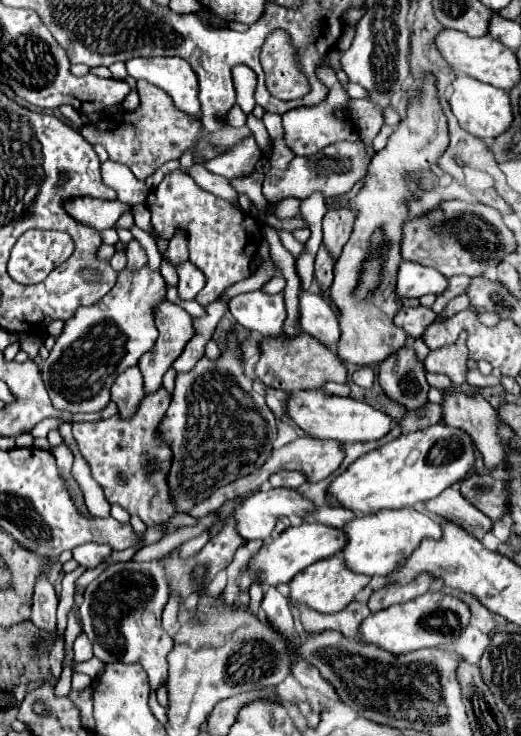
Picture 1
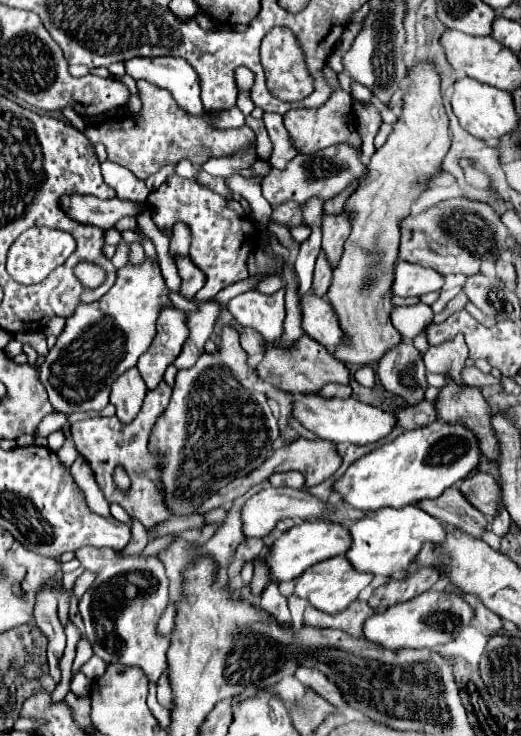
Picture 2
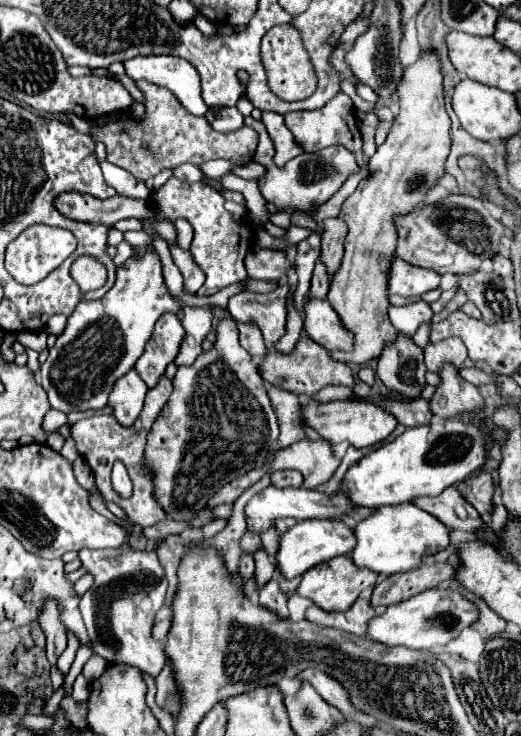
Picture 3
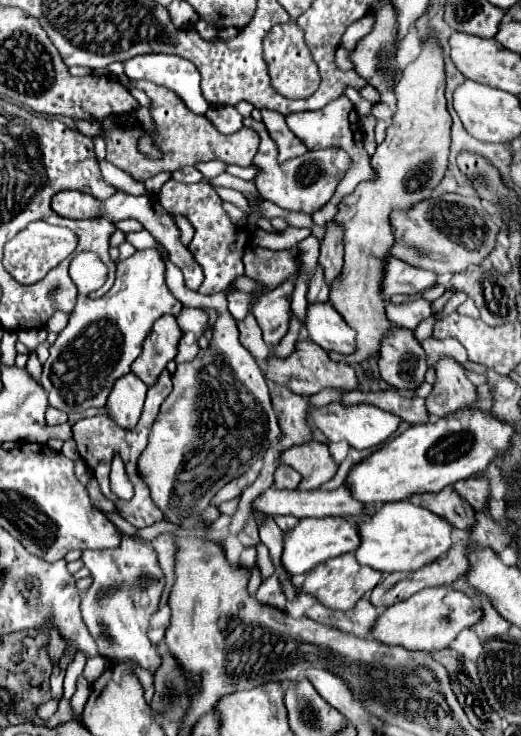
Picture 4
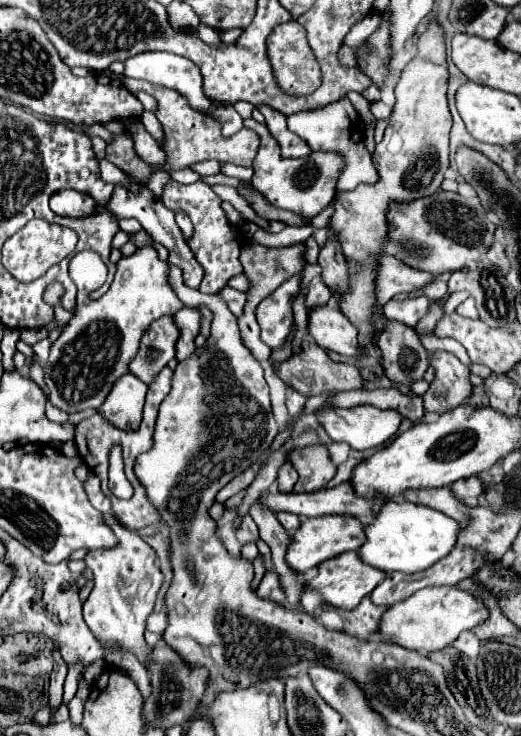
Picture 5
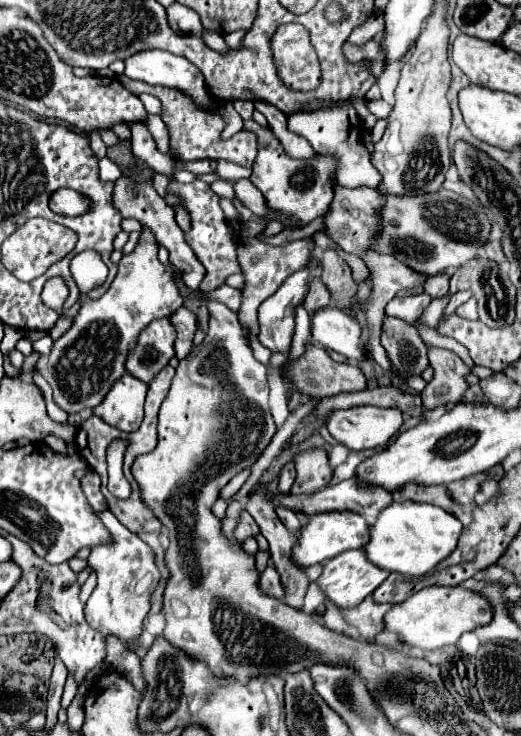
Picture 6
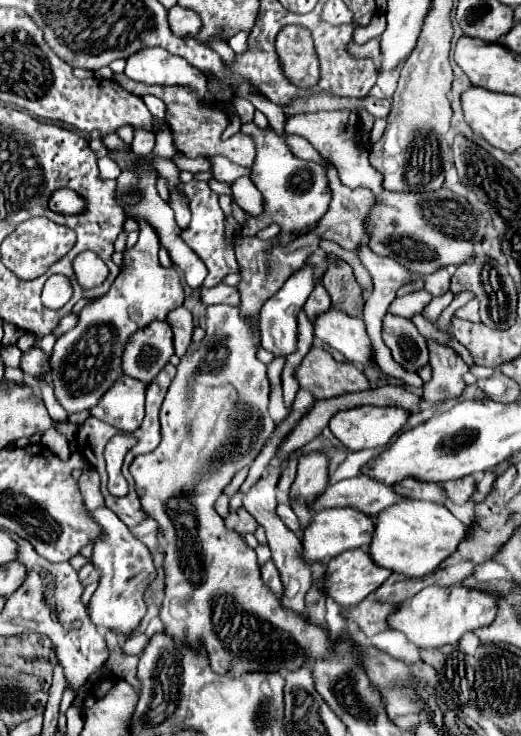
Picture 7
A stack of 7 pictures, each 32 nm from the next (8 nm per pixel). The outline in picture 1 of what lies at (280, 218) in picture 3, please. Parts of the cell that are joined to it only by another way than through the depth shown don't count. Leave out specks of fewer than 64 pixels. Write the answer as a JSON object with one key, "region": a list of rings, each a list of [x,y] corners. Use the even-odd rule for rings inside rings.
{"region":[[[280,200],[278,204],[278,210],[276,210],[276,216],[278,218],[288,218],[288,216],[298,216],[300,214],[300,200]]]}

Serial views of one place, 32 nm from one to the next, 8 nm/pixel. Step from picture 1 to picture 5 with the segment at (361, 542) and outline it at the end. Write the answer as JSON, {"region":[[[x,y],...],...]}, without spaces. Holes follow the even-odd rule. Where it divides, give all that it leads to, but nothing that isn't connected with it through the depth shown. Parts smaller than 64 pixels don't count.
{"region":[[[390,500],[378,510],[374,522],[364,526],[366,542],[360,546],[358,554],[360,560],[364,560],[364,564],[370,564],[382,572],[398,570],[414,574],[430,568],[436,560],[444,558],[456,544],[458,530],[458,524],[438,510],[432,510],[422,504],[412,504],[406,500]]]}

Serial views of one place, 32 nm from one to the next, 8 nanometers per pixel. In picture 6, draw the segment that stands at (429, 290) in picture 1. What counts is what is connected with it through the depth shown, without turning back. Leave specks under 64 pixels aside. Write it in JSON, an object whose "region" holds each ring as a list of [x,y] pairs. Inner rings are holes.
{"region":[[[372,250],[366,254],[364,262],[366,262],[366,266],[370,268],[370,272],[372,272],[372,282],[374,282],[374,289],[372,290],[371,297],[366,303],[365,322],[367,325],[368,344],[374,360],[384,370],[392,373],[392,366],[390,366],[386,351],[380,344],[380,335],[382,333],[383,324],[382,320],[385,317],[386,304],[388,304],[400,290],[412,290],[412,288],[424,284],[428,276],[418,274],[418,272],[412,272],[412,268],[408,268],[406,264],[400,264],[400,260],[396,260],[394,256],[384,256],[384,254],[378,254],[378,252],[372,252]]]}

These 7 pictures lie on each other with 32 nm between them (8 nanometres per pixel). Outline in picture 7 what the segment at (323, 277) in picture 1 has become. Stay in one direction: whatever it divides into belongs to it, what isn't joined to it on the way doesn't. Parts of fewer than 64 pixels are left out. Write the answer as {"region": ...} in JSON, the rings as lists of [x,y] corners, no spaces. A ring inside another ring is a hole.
{"region":[[[316,282],[316,288],[312,290],[312,294],[308,296],[306,304],[304,304],[304,310],[308,314],[310,320],[314,320],[320,312],[326,312],[330,308],[330,300],[328,300],[328,292],[326,288],[322,286],[322,282]]]}

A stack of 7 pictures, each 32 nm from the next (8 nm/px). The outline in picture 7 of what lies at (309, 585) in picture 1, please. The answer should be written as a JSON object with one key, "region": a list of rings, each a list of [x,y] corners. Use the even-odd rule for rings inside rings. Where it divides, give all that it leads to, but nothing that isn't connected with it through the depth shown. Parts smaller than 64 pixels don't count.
{"region":[[[356,548],[334,556],[326,564],[320,584],[326,596],[346,608],[360,604],[368,594],[380,588],[390,574],[386,568],[376,566],[368,552]]]}

